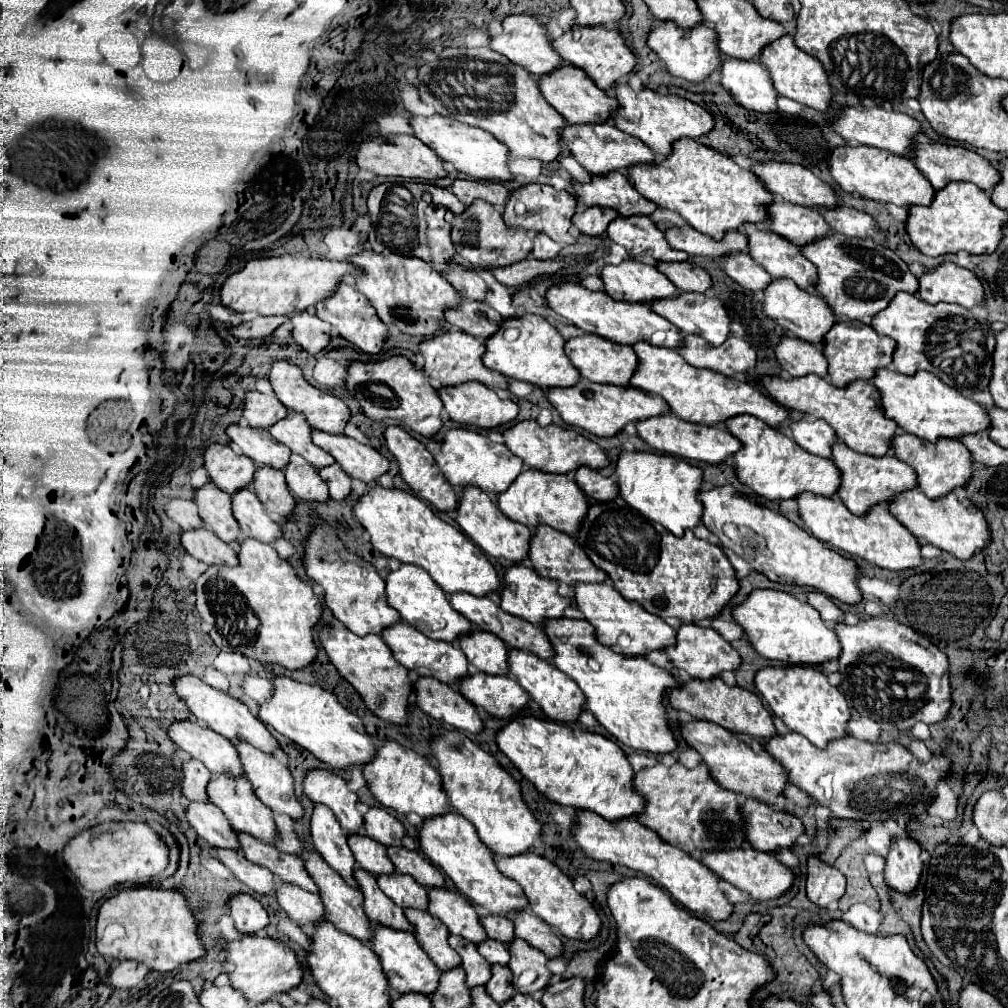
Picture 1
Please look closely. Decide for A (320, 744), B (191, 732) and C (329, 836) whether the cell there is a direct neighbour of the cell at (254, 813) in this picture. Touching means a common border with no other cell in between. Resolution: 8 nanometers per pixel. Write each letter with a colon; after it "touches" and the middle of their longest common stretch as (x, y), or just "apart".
A: apart
B: touches (228, 773)
C: apart

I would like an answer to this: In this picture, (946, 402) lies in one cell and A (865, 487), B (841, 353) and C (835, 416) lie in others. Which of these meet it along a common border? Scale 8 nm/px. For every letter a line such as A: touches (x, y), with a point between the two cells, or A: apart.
A: apart
B: touches (878, 368)
C: touches (881, 406)

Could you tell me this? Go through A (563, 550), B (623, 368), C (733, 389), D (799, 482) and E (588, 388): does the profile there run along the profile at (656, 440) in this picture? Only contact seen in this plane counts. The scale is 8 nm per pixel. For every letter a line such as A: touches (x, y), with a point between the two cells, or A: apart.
A: apart
B: apart
C: touches (693, 422)
D: touches (733, 436)
E: touches (651, 416)

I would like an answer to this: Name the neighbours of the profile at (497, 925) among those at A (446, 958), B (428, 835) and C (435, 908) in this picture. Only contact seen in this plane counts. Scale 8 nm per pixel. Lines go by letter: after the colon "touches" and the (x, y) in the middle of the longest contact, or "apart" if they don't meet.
A: apart
B: touches (500, 914)
C: touches (482, 927)

